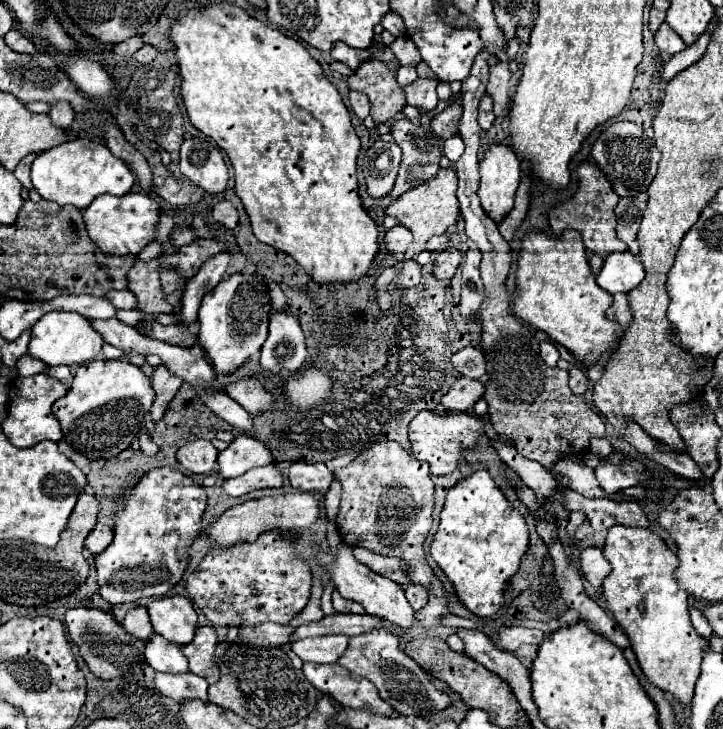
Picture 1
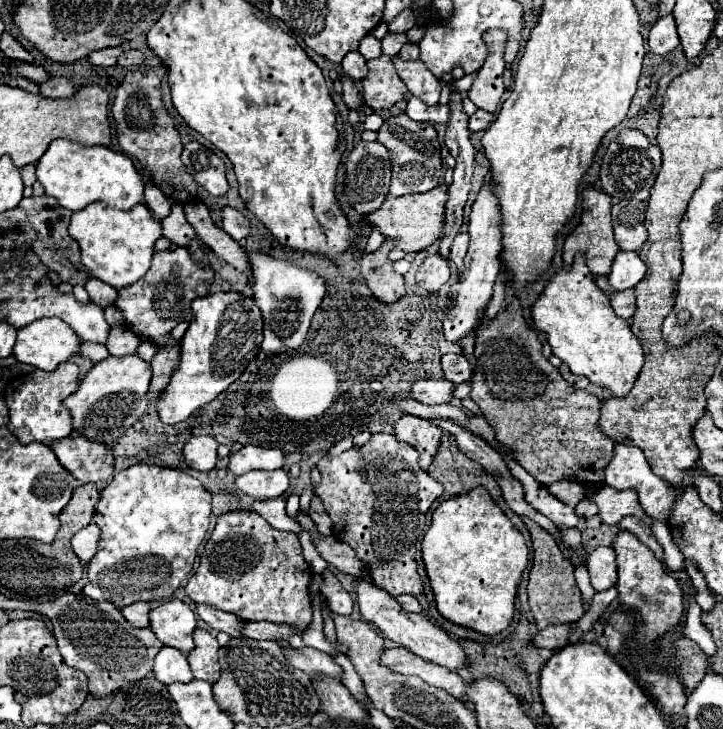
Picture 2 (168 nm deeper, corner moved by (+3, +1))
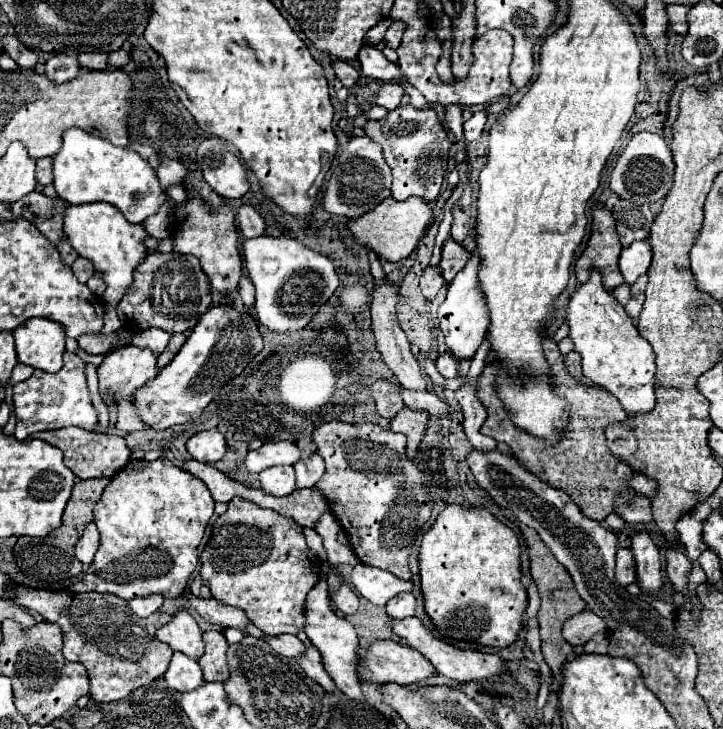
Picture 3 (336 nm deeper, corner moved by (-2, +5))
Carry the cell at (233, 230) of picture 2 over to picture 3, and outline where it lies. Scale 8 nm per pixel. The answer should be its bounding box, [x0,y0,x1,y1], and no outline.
[236,204,264,238]

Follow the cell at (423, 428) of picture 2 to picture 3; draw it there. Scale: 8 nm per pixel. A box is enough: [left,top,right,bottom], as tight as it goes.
[390,408,428,458]

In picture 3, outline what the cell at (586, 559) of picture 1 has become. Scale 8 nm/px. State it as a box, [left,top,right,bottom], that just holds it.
[616,548,636,586]

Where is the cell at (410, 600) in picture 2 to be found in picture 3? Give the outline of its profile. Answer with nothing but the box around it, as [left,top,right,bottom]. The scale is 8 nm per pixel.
[386,594,416,620]

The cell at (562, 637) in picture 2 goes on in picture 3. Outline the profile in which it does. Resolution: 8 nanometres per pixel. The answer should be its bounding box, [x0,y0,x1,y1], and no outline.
[562,610,606,646]

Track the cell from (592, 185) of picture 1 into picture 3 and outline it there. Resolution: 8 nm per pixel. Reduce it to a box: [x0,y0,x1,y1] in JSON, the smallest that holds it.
[576,206,624,290]

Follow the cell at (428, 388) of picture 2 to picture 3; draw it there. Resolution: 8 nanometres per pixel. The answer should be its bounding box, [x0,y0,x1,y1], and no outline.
[370,278,428,392]

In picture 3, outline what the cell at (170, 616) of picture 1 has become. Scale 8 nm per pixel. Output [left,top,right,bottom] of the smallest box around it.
[156,608,204,658]

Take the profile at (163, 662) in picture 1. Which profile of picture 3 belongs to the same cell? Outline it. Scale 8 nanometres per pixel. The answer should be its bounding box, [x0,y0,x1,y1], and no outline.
[164,652,204,692]

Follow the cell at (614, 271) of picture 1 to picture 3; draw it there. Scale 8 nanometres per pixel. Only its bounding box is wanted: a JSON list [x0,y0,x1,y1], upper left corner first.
[620,240,652,284]

